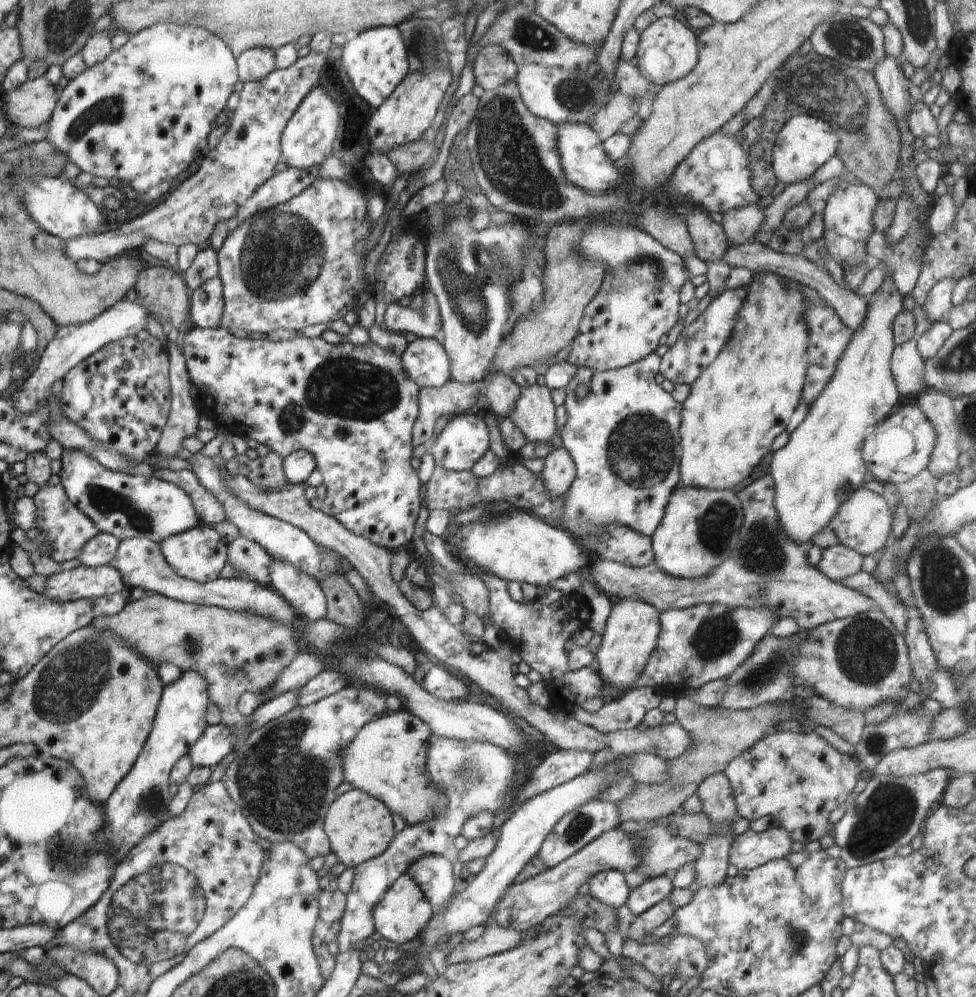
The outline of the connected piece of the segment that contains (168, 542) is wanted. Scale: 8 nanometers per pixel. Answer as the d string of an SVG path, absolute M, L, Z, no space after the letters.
M202 522L193 529L175 534L160 543L162 554L176 573L201 583L213 581L221 576L224 564L228 562L227 545L214 527Z

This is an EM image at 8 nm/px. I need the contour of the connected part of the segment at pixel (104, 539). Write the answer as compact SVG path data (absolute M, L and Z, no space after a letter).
M102 532L88 540L77 559L87 567L113 564L119 541L114 535Z

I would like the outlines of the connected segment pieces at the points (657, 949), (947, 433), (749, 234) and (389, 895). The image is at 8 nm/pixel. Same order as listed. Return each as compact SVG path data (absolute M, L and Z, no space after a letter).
M684 935L671 936L671 941L667 945L655 942L650 945L640 945L634 939L624 938L621 955L632 960L649 970L657 979L662 981L662 977L670 974L672 978L679 978L683 981L690 977L702 976L704 969L708 966L707 950L701 940Z
M934 389L922 390L917 396L917 404L926 418L936 429L936 444L930 455L928 470L932 476L940 478L952 472L958 473L958 427L953 407L954 397Z
M756 205L730 209L723 214L722 226L732 244L742 244L753 240L760 231L764 211Z
M407 872L399 876L399 878L388 887L388 890L382 895L382 898L378 901L378 904L376 904L373 910L375 930L380 932L384 938L399 944L402 949L406 949L411 945L412 941L415 940L429 924L432 916L433 906L424 896L424 893L420 890L416 881Z

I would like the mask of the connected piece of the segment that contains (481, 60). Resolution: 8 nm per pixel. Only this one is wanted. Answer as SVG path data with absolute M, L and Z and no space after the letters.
M487 45L478 50L472 68L475 84L480 85L484 91L491 91L501 84L514 81L518 70L512 57L494 45Z

